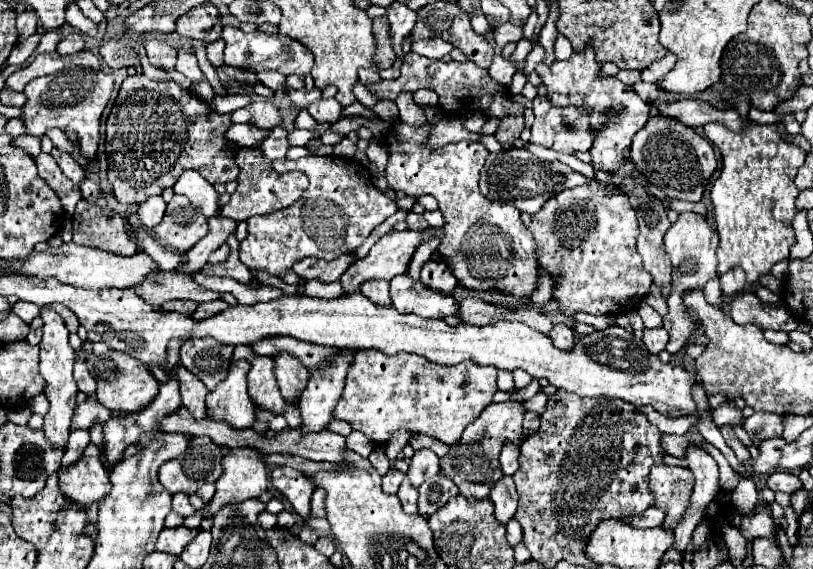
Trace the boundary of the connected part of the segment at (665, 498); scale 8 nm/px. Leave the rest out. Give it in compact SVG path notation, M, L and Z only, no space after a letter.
M654 464L650 470L650 488L656 498L656 506L666 510L666 530L674 530L682 520L684 510L690 502L690 492L694 486L694 476L688 468Z

